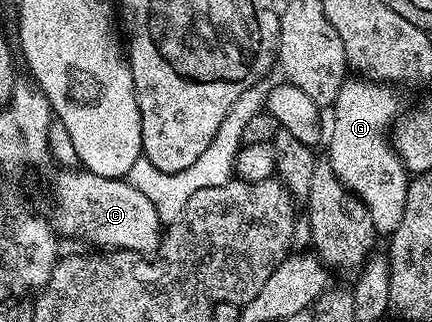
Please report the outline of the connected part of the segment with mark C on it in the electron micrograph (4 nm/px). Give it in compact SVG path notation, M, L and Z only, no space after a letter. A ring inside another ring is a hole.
M79 170L80 172L64 172L56 180L56 220L54 216L54 227L57 233L63 234L64 232L68 236L81 236L84 240L89 240L92 244L101 244L101 249L104 250L123 250L125 252L138 252L141 254L155 253L159 248L162 239L162 223L159 220L158 211L154 208L154 203L150 202L149 198L134 186L128 183L124 178L106 178L105 176L99 176L93 172L87 170Z

